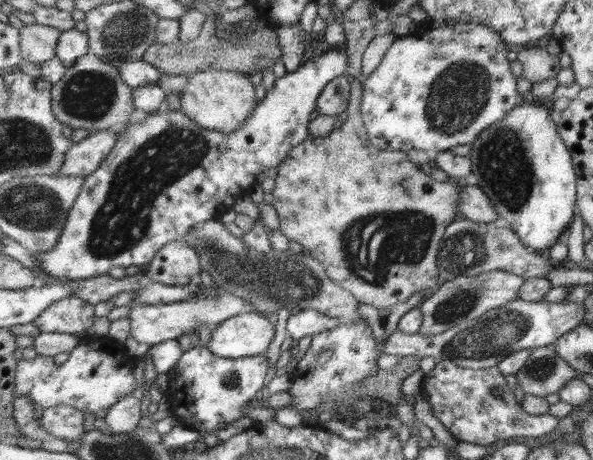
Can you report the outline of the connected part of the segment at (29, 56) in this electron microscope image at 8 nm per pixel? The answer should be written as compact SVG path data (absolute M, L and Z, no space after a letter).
M48 25L22 27L21 51L25 61L42 65L57 57L57 45L62 31Z

